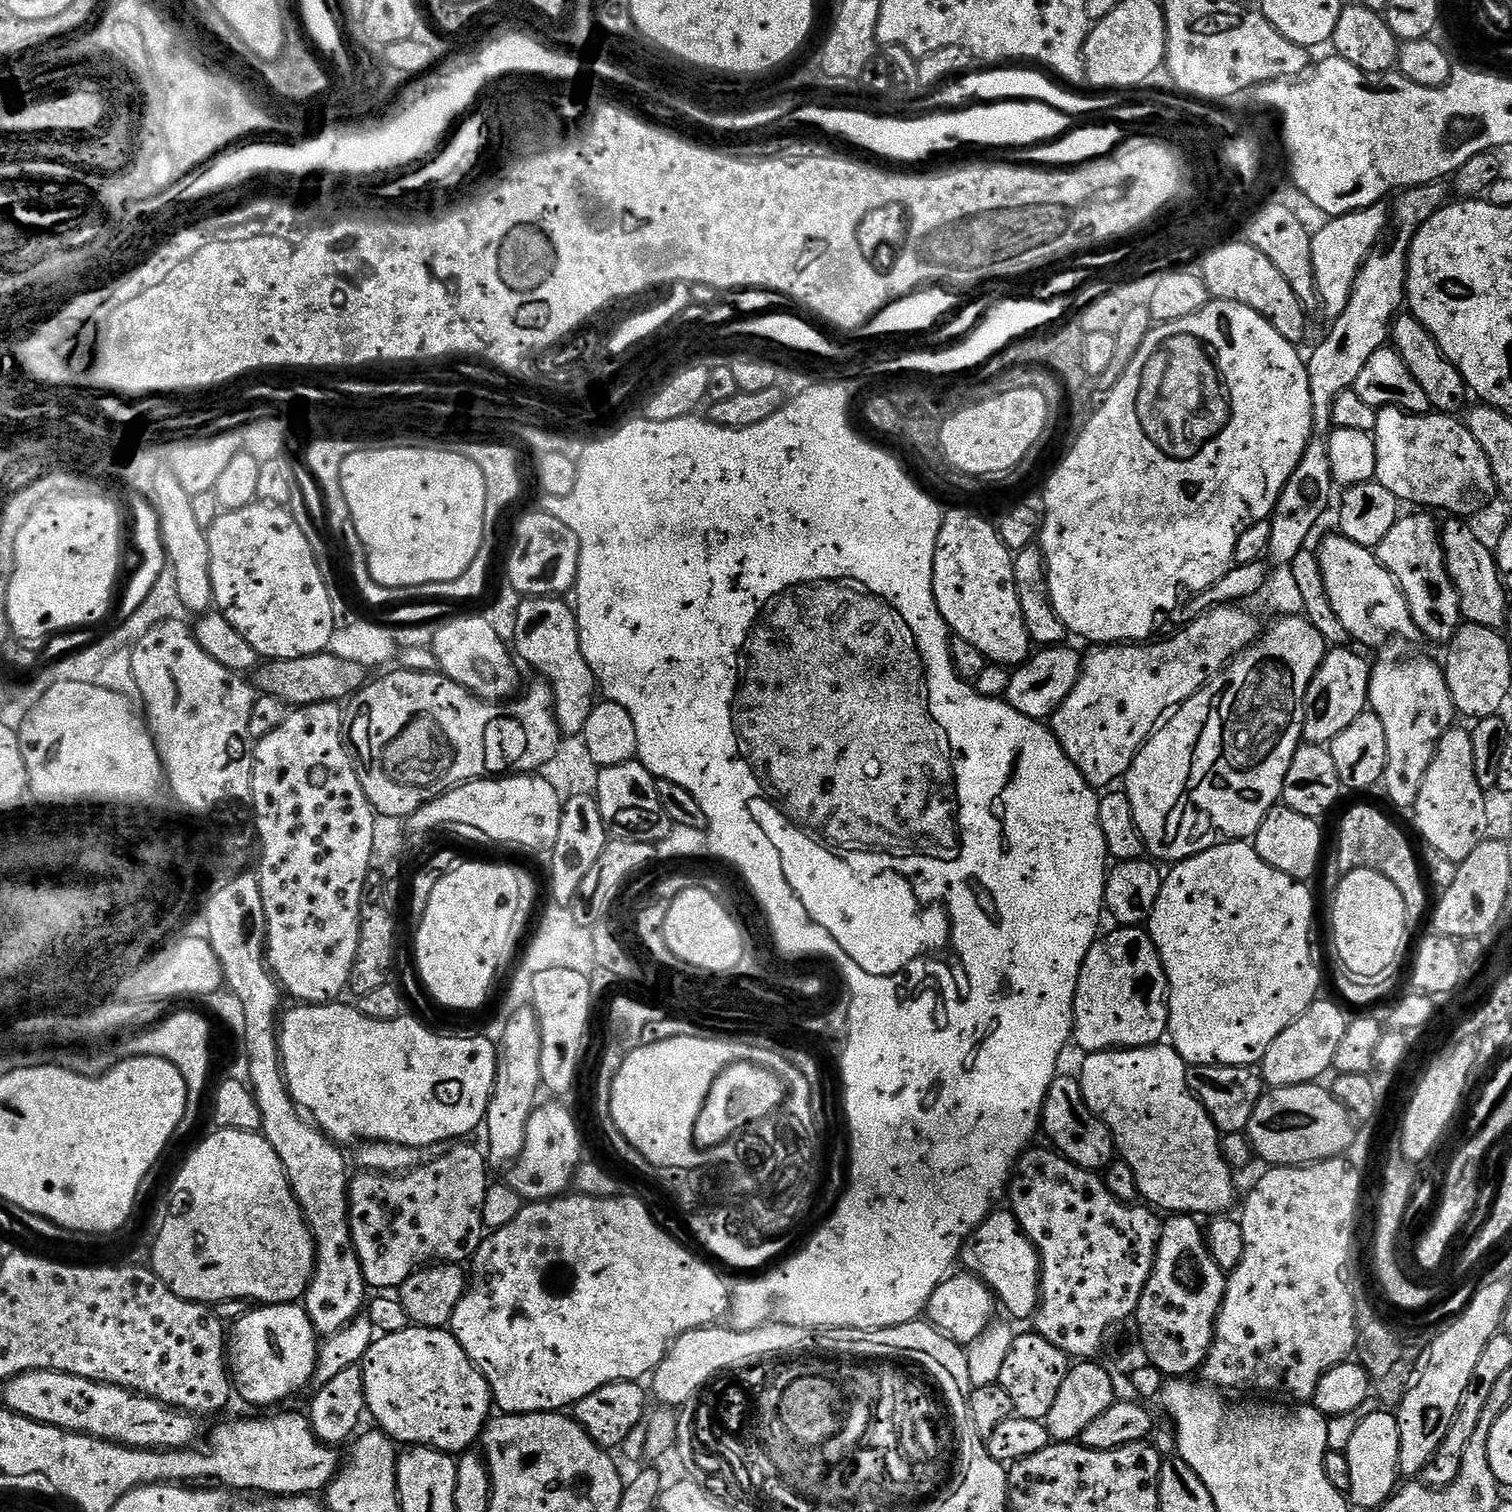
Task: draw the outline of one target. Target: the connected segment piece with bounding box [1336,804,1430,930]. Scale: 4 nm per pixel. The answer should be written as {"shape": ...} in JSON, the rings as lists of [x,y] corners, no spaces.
{"shape":[[[1360,804],[1357,808],[1352,808],[1348,813],[1345,814],[1344,817],[1340,820],[1340,837],[1336,840],[1336,860],[1340,863],[1341,873],[1347,874],[1349,872],[1353,872],[1354,870],[1362,870],[1363,868],[1369,868],[1370,870],[1374,870],[1378,874],[1382,874],[1386,878],[1390,878],[1390,882],[1394,882],[1395,888],[1398,890],[1398,894],[1402,894],[1402,903],[1406,905],[1406,926],[1409,930],[1416,930],[1416,927],[1419,926],[1420,923],[1425,923],[1426,917],[1430,912],[1430,904],[1428,908],[1428,892],[1430,893],[1429,885],[1426,883],[1425,873],[1422,871],[1421,861],[1418,859],[1418,852],[1412,849],[1412,844],[1408,841],[1408,836],[1403,832],[1402,829],[1399,828],[1398,825],[1395,824],[1394,821],[1391,820],[1390,817],[1387,816],[1384,812],[1379,812],[1376,808],[1371,808],[1368,804]]]}

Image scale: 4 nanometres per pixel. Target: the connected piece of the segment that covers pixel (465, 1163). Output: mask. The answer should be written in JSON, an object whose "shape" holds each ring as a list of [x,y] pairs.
{"shape":[[[468,1142],[449,1147],[437,1160],[403,1174],[377,1174],[361,1171],[348,1181],[348,1221],[354,1250],[362,1266],[364,1283],[369,1289],[396,1290],[410,1273],[433,1262],[460,1264],[471,1261],[486,1235],[482,1218],[482,1202],[490,1183],[489,1165],[483,1151],[471,1148]]]}

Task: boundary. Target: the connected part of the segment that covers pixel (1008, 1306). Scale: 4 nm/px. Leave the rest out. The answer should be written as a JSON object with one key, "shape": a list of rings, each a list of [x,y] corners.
{"shape":[[[1006,1208],[990,1212],[987,1219],[964,1240],[959,1263],[965,1271],[979,1277],[992,1289],[1003,1311],[1005,1308],[1013,1321],[1029,1321],[1035,1315],[1040,1303],[1040,1256],[1021,1230],[1014,1212]]]}

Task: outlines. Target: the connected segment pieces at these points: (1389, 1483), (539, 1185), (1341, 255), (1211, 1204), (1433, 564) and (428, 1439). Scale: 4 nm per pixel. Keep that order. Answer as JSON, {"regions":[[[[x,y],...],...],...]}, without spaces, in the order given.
{"regions":[[[[1381,1410],[1362,1417],[1360,1425],[1350,1439],[1346,1455],[1350,1462],[1350,1490],[1347,1495],[1351,1503],[1360,1508],[1379,1510],[1397,1491],[1400,1476],[1400,1431],[1395,1415]]],[[[541,1103],[532,1112],[526,1126],[524,1149],[506,1172],[506,1182],[525,1202],[554,1200],[573,1187],[576,1170],[582,1163],[580,1157],[580,1128],[576,1120],[563,1108],[563,1103]]],[[[1387,203],[1371,204],[1368,208],[1360,208],[1356,212],[1347,212],[1345,216],[1333,216],[1320,229],[1312,232],[1312,261],[1314,262],[1314,282],[1316,293],[1320,295],[1320,308],[1328,315],[1335,318],[1346,310],[1346,302],[1350,300],[1352,287],[1358,278],[1358,270],[1366,262],[1366,258],[1372,253],[1374,247],[1380,240],[1380,235],[1388,227],[1390,208]]],[[[1171,1043],[1093,1052],[1083,1059],[1078,1079],[1084,1100],[1110,1130],[1119,1159],[1125,1160],[1130,1170],[1134,1170],[1139,1195],[1145,1196],[1149,1200],[1145,1201],[1153,1209],[1164,1214],[1227,1213],[1232,1199],[1238,1196],[1232,1181],[1233,1169],[1224,1161],[1224,1152],[1220,1149],[1221,1133],[1216,1131],[1210,1114],[1206,1114],[1196,1095],[1188,1088],[1189,1065],[1184,1063]]],[[[1401,515],[1390,534],[1382,538],[1382,542],[1374,551],[1382,566],[1390,570],[1390,574],[1398,582],[1410,606],[1417,633],[1444,646],[1456,637],[1456,631],[1460,629],[1460,599],[1444,561],[1444,544],[1440,541],[1441,525],[1435,524],[1428,517],[1431,515],[1420,515],[1424,516]]],[[[410,1326],[406,1330],[402,1330],[398,1334],[377,1335],[373,1339],[370,1350],[366,1350],[362,1361],[364,1369],[364,1403],[366,1412],[369,1417],[376,1419],[375,1427],[381,1432],[385,1432],[390,1439],[400,1446],[415,1446],[421,1444],[427,1448],[437,1448],[440,1452],[449,1454],[463,1454],[473,1447],[472,1444],[481,1439],[482,1433],[494,1412],[494,1401],[492,1399],[492,1391],[486,1382],[486,1378],[474,1366],[474,1362],[466,1354],[466,1350],[462,1350],[462,1346],[456,1339],[452,1337],[451,1331],[443,1328],[418,1328]]]]}

